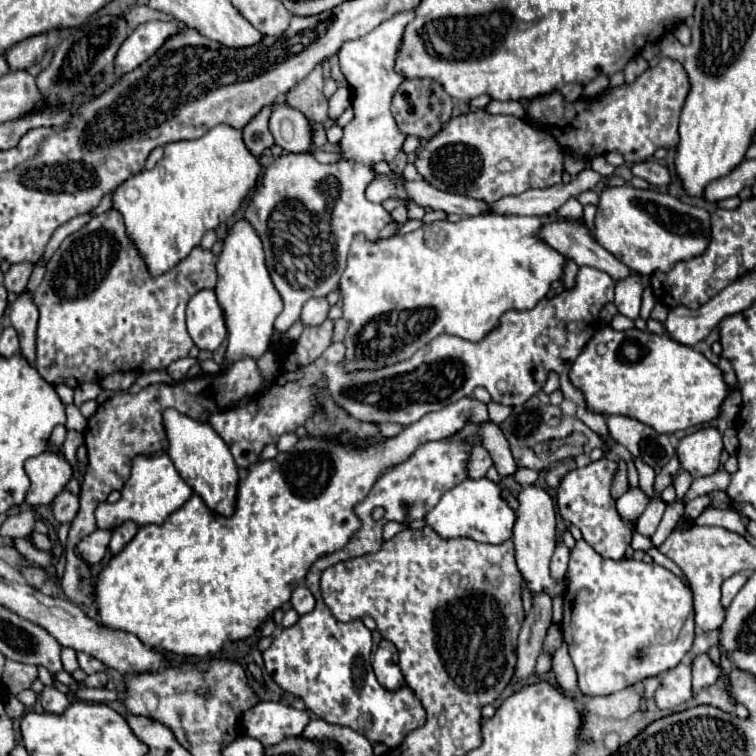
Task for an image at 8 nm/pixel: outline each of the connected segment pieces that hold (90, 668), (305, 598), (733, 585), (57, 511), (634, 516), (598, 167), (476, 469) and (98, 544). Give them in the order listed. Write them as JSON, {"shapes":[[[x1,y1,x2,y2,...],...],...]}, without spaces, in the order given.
{"shapes":[[[78,652,78,662,80,662,80,668,82,668,86,674,106,672,106,670,108,670,100,660,96,660,96,658,92,658,90,654,84,654,84,652]],[[298,586,298,588,292,592,292,606,294,606,294,610,296,610,300,616,312,612,312,610,314,610,314,604,316,604,316,600,314,600,312,592,310,592,306,586]],[[734,574,732,578,728,578,728,580,722,584,722,606,724,606,724,608,730,606,732,598,738,594,738,590,744,586,746,580,748,580,748,578,746,578,744,574]],[[62,490,54,500,54,516,58,522,72,522,78,512,78,496,70,494,68,490]],[[636,488,636,490,628,490,624,496,616,500,616,510,624,522,634,524,636,528,636,520,642,516,648,502,650,502,648,496,640,488]],[[596,156,596,158,592,158,590,162,592,162,592,168,594,168,596,172,600,172,602,176,612,176,612,174,614,174,614,168,604,160,604,156]],[[472,446,468,462,466,462,466,470,468,470,468,478,484,478,484,474,488,472,488,468,492,466,492,458,488,454,486,448,482,446]],[[94,530,92,534,84,536,80,542,78,542,78,552,80,556,88,562,88,564,98,564,106,550,108,550,108,544,110,544,110,536,112,532,110,530]]]}

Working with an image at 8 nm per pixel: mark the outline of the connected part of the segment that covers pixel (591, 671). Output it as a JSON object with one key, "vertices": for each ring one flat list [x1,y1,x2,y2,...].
{"vertices":[[578,540,574,550,572,550,572,554,570,554,566,580,568,580,568,586,566,586,566,592,564,592,564,618,562,618,560,630,562,630,564,642,568,644,568,654,570,654,572,662,574,662,576,674,578,674,578,688,580,688,580,692,584,696,608,696,608,694,614,694,614,692,624,690,628,686,634,686,636,682,640,682,644,678,660,676,660,674,668,672,670,668,678,666,682,662,682,658,686,656,686,652,692,648,692,640,694,640,694,600,692,600,692,590,688,586,684,586,684,582,678,576,674,576,668,568,664,568,660,564,654,564,654,562,652,564,638,562,638,560,632,560,632,558,614,562,614,560,602,558,584,540]]}

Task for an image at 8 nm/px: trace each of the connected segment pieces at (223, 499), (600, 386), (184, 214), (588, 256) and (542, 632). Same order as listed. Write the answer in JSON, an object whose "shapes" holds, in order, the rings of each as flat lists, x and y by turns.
{"shapes":[[[176,410,164,412,164,424,168,430,168,456,172,458,176,470,188,482,188,486,198,494,208,508,216,514,232,516,236,508,238,494,238,466,226,446,226,442,212,430,212,426,200,426,200,422,192,422,192,418,184,418,184,414,176,414]],[[610,326,598,328,588,340,570,370,570,382,584,394,588,410,636,418,660,434,714,420,730,390,720,368,694,348,638,328,618,332]],[[214,126,198,140,180,140,164,146,164,158,152,170,142,170,122,182,112,194,112,208,118,210,126,224,126,234,134,242,144,266,152,276,172,270,196,248,208,230,216,230,226,222,256,186,260,178,260,162,242,142,242,132,230,126]],[[554,222,552,226,544,226,544,230,540,230,540,238,544,238,552,248,560,250,570,260,574,260,578,266,598,268,610,274,616,282,634,274,626,264,614,258,590,236,586,224,572,226,572,222]],[[538,594,520,630,518,648,516,648,518,660,516,660,512,682,522,682,534,672,536,658,542,652,542,642,544,642,550,622,552,622,552,598,548,594]]]}

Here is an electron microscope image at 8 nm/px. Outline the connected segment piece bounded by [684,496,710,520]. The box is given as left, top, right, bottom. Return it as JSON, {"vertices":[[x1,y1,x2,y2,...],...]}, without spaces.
{"vertices":[[698,496,698,498,690,500,690,502,686,502,686,506,684,506,684,514,696,520,708,502,710,502,708,496]]}

